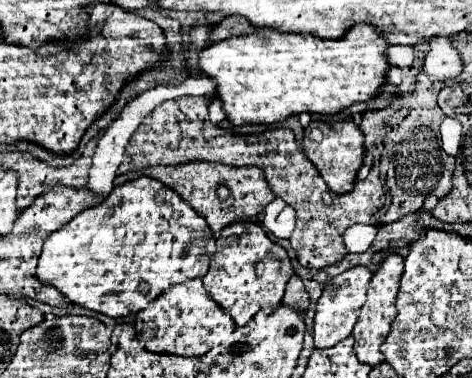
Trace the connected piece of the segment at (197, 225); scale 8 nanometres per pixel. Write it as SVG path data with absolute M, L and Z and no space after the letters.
M142 175L114 187L102 203L86 207L72 221L54 231L44 241L44 249L38 259L38 279L54 285L76 305L110 317L126 317L130 311L142 311L170 285L204 277L212 259L206 243L214 243L214 235L206 221L170 187L158 179Z

